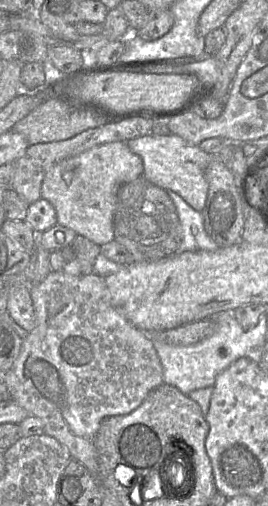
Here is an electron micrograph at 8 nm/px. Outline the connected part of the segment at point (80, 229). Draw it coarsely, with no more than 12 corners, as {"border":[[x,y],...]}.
{"border":[[124,142],[45,173],[57,223],[102,246],[115,239],[122,185],[143,176]]}

